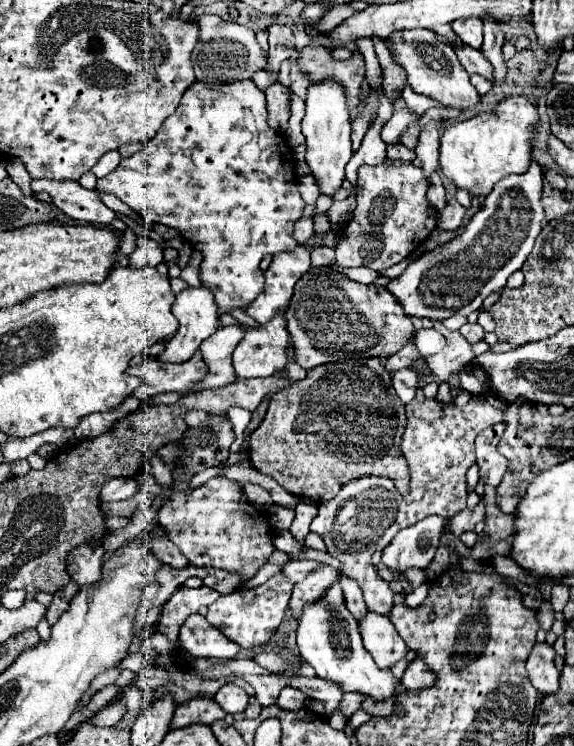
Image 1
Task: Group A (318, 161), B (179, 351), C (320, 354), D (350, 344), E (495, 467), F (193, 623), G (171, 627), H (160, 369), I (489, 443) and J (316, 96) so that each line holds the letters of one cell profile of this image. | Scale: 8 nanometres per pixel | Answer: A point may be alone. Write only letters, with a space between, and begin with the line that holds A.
A J
B
C D
E I
F
G
H

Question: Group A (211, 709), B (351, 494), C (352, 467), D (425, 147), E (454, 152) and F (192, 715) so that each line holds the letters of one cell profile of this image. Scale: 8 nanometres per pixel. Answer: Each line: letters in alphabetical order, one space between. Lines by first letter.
A F
B
C
D
E

